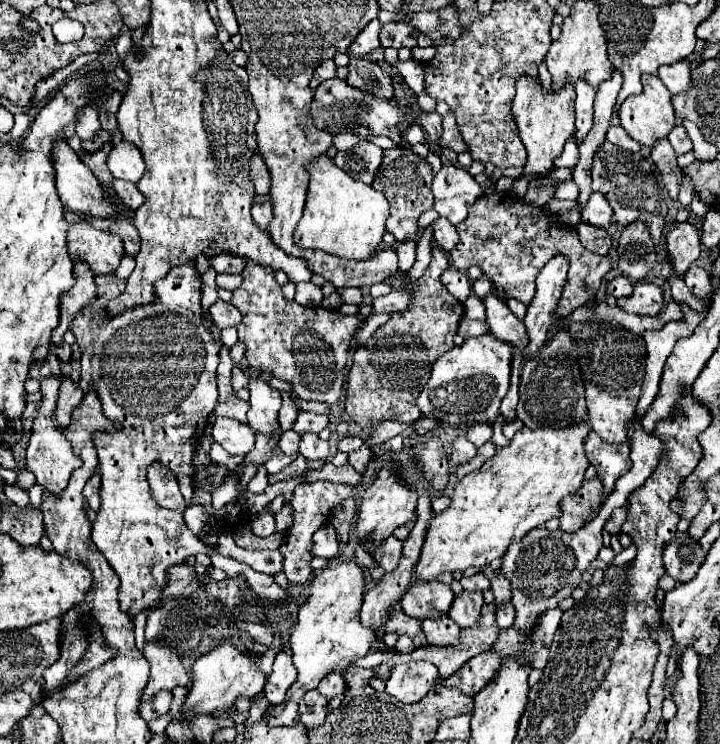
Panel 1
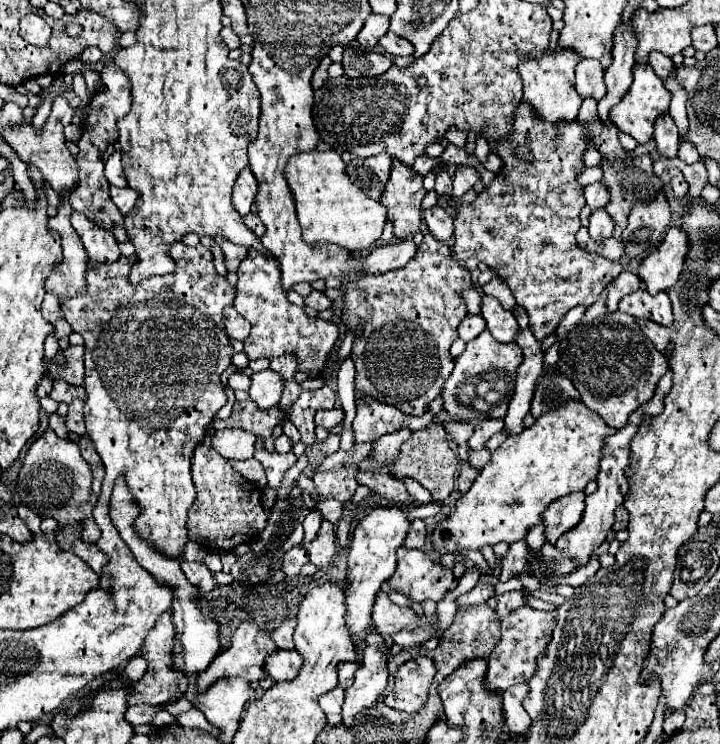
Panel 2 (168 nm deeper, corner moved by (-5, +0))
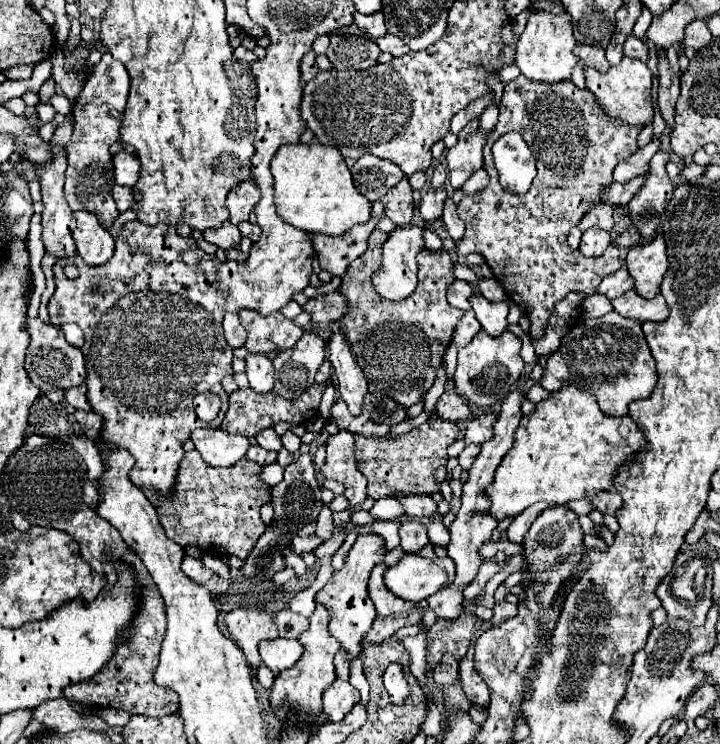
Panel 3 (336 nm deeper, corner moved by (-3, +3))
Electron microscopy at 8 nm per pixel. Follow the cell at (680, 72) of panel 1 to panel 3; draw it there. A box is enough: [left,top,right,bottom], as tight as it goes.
[623,35,647,61]

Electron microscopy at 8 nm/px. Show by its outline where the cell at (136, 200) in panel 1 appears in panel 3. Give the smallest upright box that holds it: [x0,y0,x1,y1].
[111,185,135,213]

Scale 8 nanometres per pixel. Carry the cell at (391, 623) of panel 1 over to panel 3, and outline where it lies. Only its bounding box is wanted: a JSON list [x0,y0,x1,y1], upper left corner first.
[369,563,413,617]

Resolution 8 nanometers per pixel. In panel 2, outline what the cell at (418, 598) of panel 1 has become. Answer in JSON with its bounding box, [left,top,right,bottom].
[389,546,457,602]

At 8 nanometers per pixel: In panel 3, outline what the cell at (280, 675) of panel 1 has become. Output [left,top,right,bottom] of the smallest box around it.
[259,639,303,675]

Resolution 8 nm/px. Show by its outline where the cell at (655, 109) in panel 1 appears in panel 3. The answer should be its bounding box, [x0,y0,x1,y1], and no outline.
[585,57,653,125]

